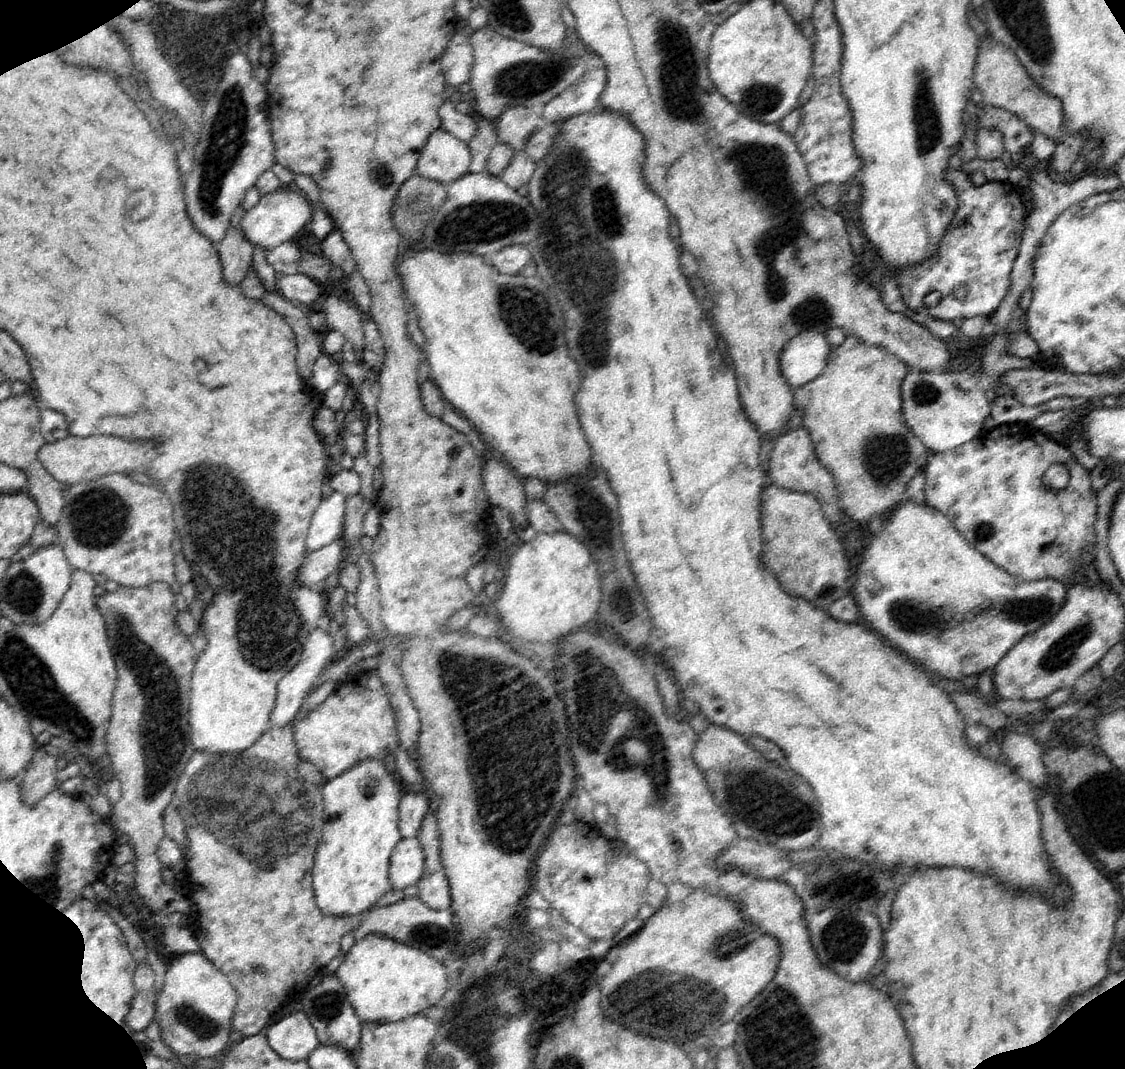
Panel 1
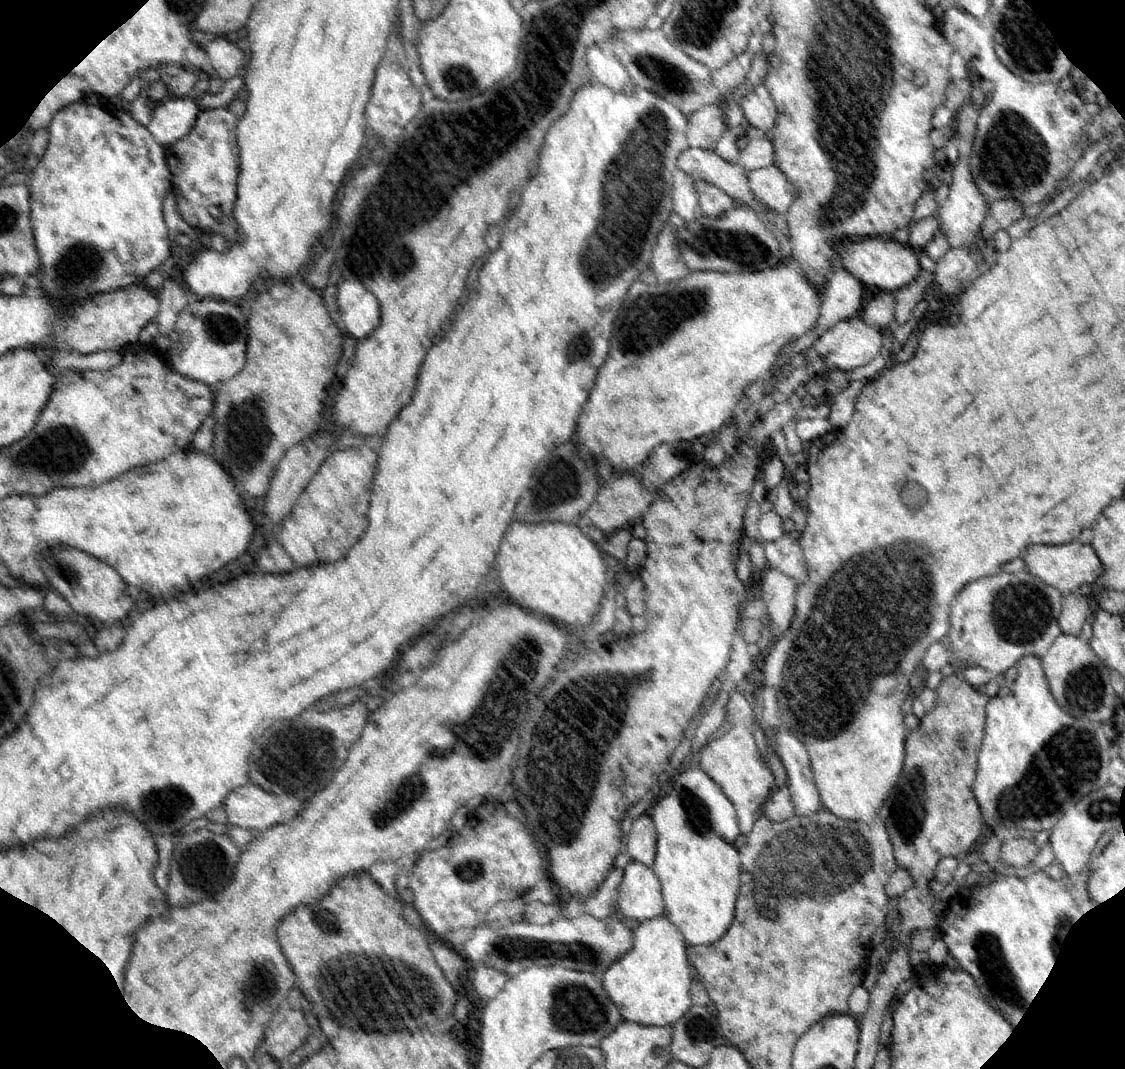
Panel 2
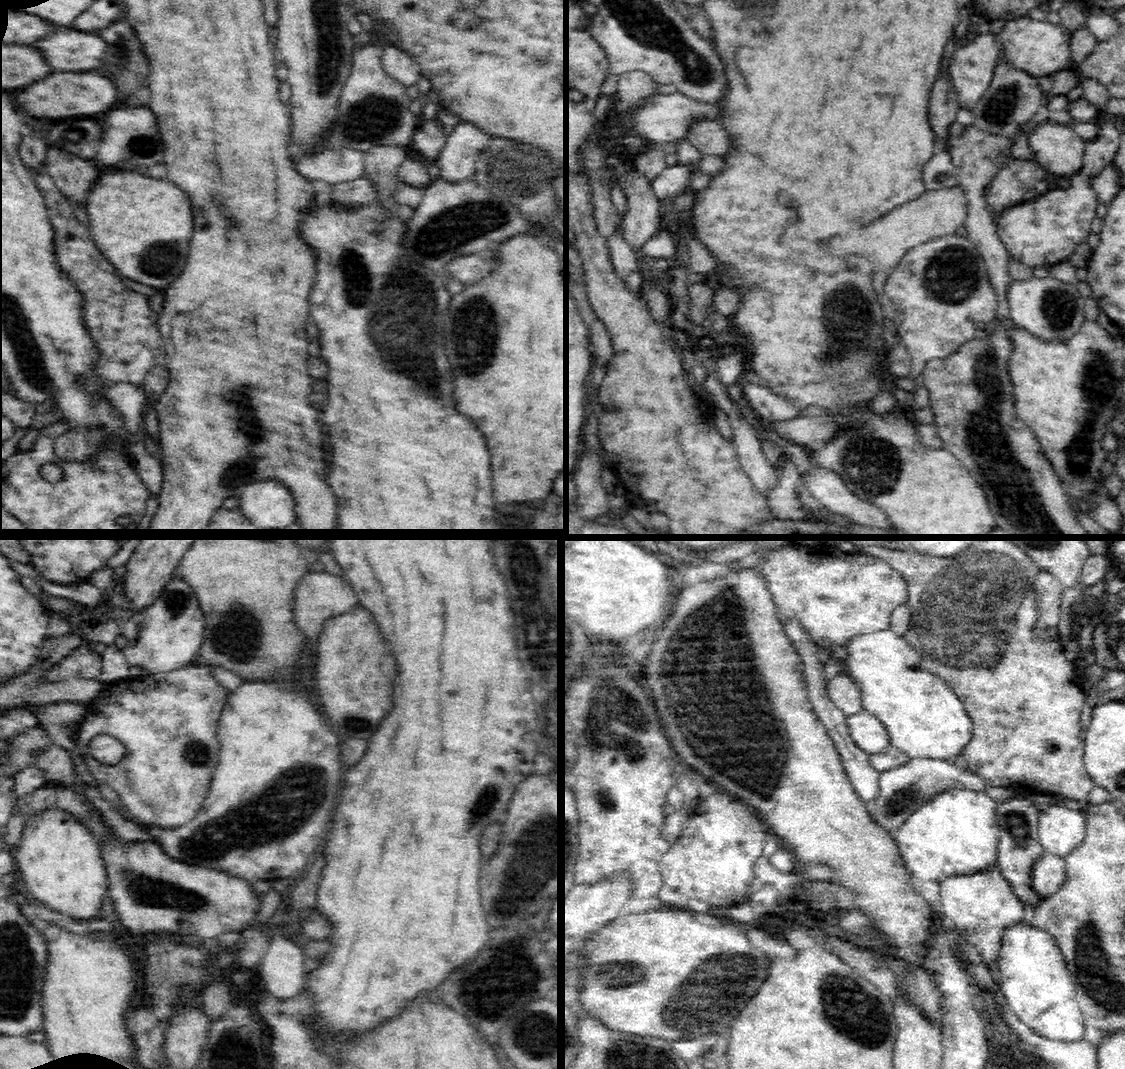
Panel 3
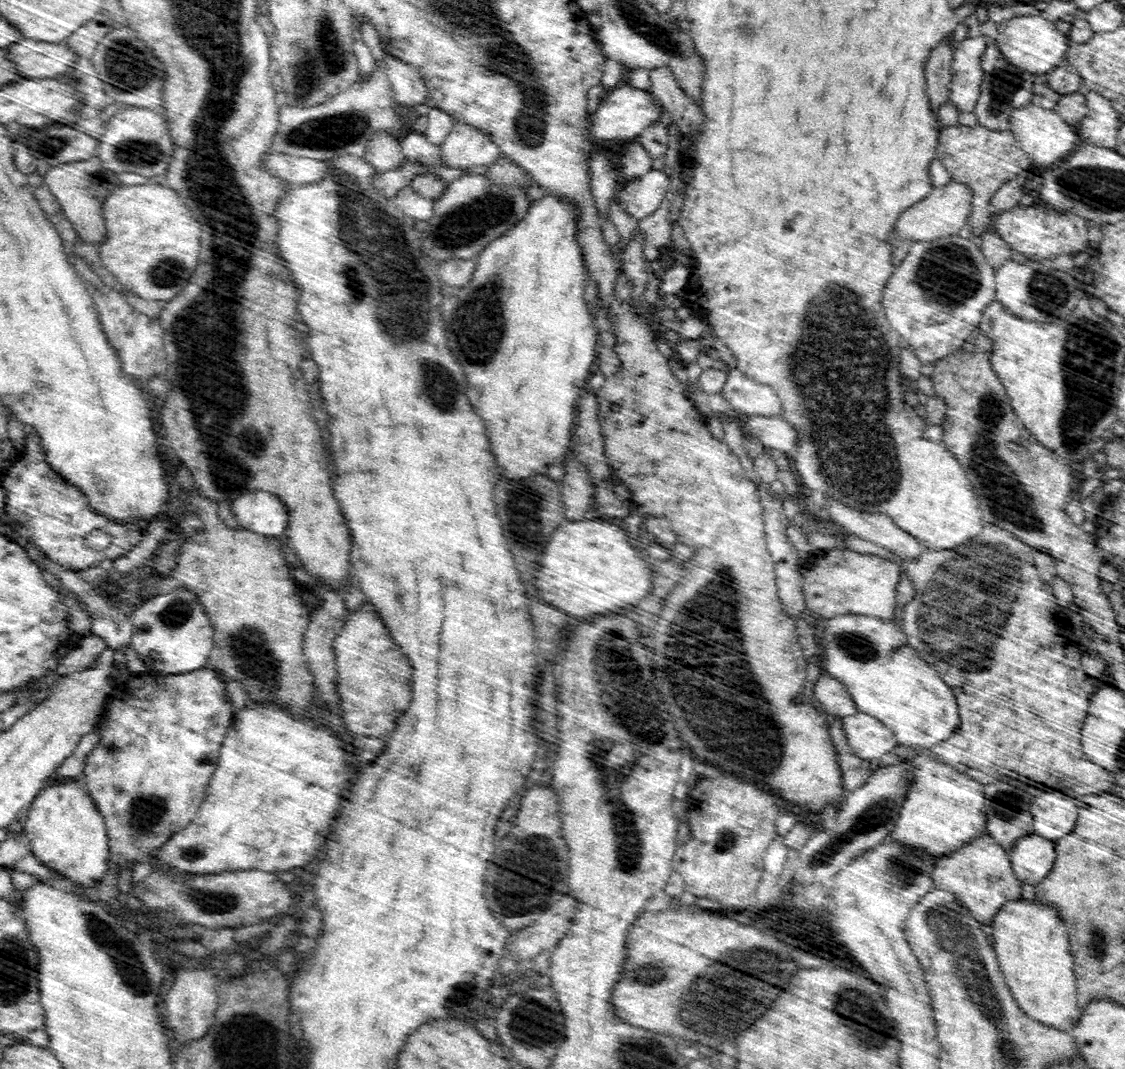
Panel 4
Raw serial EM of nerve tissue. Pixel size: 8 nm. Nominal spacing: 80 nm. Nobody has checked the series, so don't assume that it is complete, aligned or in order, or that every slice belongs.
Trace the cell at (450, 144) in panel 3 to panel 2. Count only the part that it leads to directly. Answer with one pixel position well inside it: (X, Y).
(771, 187)

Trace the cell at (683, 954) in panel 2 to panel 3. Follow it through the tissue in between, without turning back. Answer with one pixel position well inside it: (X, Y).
(956, 834)

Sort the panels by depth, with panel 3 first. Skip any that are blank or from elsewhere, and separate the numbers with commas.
3, 1, 4, 2

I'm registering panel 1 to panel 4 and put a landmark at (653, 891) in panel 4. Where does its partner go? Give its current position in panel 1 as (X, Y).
(673, 885)

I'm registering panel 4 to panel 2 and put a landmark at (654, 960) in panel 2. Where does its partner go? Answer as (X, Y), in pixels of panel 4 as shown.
(923, 779)

